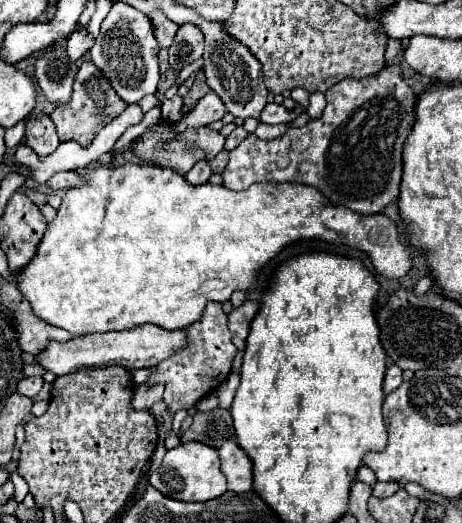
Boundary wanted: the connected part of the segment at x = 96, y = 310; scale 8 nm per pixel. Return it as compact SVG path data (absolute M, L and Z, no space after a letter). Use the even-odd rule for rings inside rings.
M124 164L118 168L94 168L88 170L86 167L75 169L77 173L84 177L84 186L78 188L70 188L64 198L62 198L62 206L58 210L56 220L52 220L48 224L48 230L38 246L36 256L32 258L32 262L16 276L16 284L18 290L26 296L26 300L32 304L34 314L44 320L50 326L58 326L58 328L68 328L70 334L74 336L82 336L82 334L90 334L90 332L108 332L108 330L130 330L136 326L144 326L144 324L156 324L164 330L182 330L188 328L190 324L194 324L202 312L204 306L208 302L220 302L224 304L226 300L230 300L234 290L242 290L242 292L254 292L258 286L258 274L260 270L272 260L276 258L286 246L294 244L294 242L302 242L302 240L322 240L326 244L348 244L350 248L362 250L368 254L370 262L374 264L374 270L378 274L382 274L384 278L402 278L404 274L408 274L408 270L412 268L412 256L408 252L408 248L400 242L398 238L398 228L396 224L384 216L384 214L374 214L374 216L360 216L348 208L342 206L332 206L328 204L328 200L324 198L324 194L318 192L318 188L310 188L304 184L294 184L294 182L258 182L252 184L252 188L248 190L228 190L224 186L216 186L216 184L200 184L200 186L192 186L186 182L186 178L178 172L174 172L172 168L162 168L162 166L152 166L152 164Z

